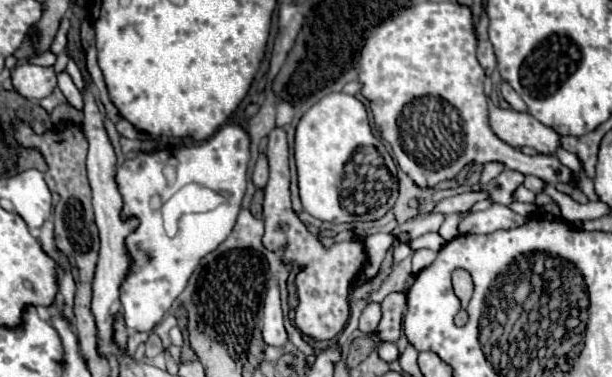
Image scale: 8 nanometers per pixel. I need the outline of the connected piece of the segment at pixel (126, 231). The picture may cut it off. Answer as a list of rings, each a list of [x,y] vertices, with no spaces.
[[[93,98],[83,100],[83,132],[88,140],[88,153],[86,158],[87,176],[89,184],[93,190],[93,210],[95,210],[95,224],[99,228],[99,238],[101,238],[101,250],[99,250],[99,262],[95,270],[95,280],[93,280],[93,306],[91,312],[95,316],[95,326],[97,326],[97,352],[105,360],[117,360],[119,356],[119,346],[115,344],[115,318],[121,312],[121,302],[119,302],[119,288],[123,280],[129,274],[129,268],[133,264],[127,248],[125,248],[125,238],[137,230],[139,222],[137,218],[121,218],[123,212],[123,196],[119,192],[119,186],[115,182],[115,170],[117,170],[117,157],[114,148],[110,143],[107,132],[105,132],[104,116],[97,108],[97,102]]]

